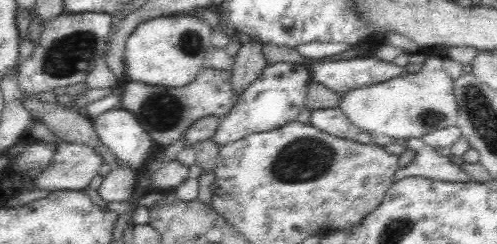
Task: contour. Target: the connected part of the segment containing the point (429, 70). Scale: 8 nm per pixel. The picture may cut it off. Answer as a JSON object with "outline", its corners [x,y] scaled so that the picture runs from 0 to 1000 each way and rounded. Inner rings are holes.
{"outline":[[[867,225],[857,234],[843,299],[821,299],[817,316],[698,373],[686,393],[680,447],[722,533],[791,570],[849,570],[871,537],[918,516],[922,455],[911,393],[913,332],[895,303],[891,250],[883,225]]]}

